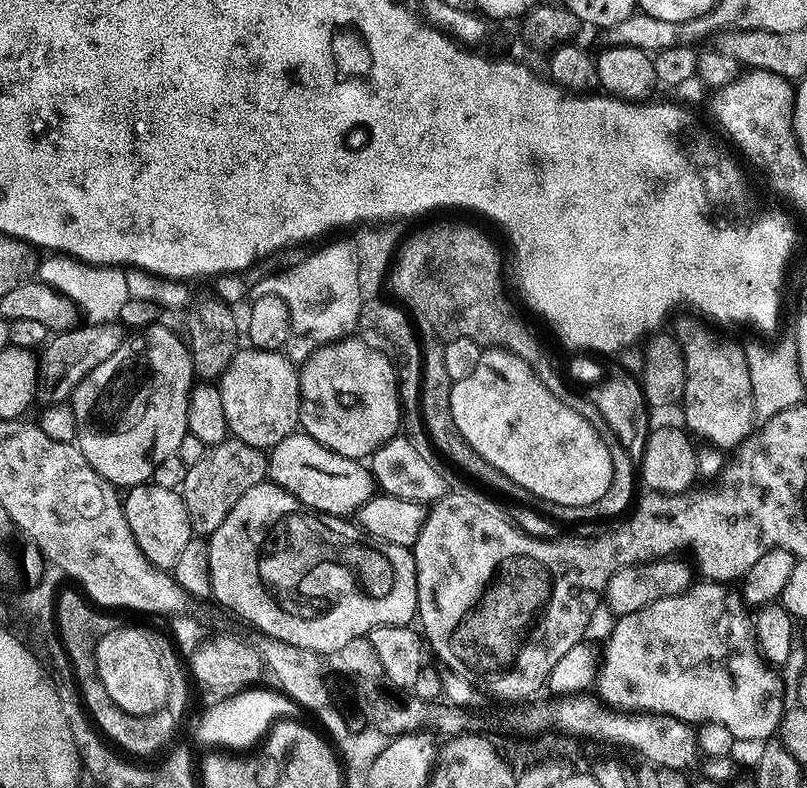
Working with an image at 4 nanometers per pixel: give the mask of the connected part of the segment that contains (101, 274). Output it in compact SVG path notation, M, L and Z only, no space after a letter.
M50 254L37 263L36 278L62 293L89 324L113 323L119 319L123 303L130 300L125 271L115 265L84 264L70 256Z

